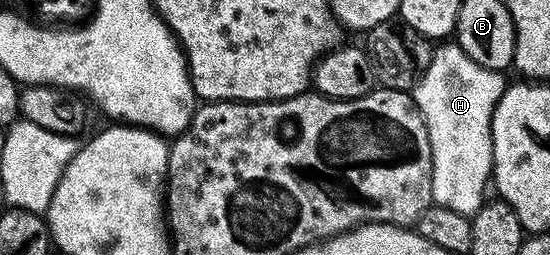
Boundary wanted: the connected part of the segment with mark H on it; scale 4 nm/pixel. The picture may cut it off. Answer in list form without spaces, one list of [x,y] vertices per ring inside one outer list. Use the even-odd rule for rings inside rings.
[[[457,43],[440,45],[432,52],[429,67],[413,90],[415,106],[429,131],[433,155],[431,200],[472,218],[485,203],[483,192],[489,189],[493,177],[491,120],[505,88],[504,74],[473,63]]]

